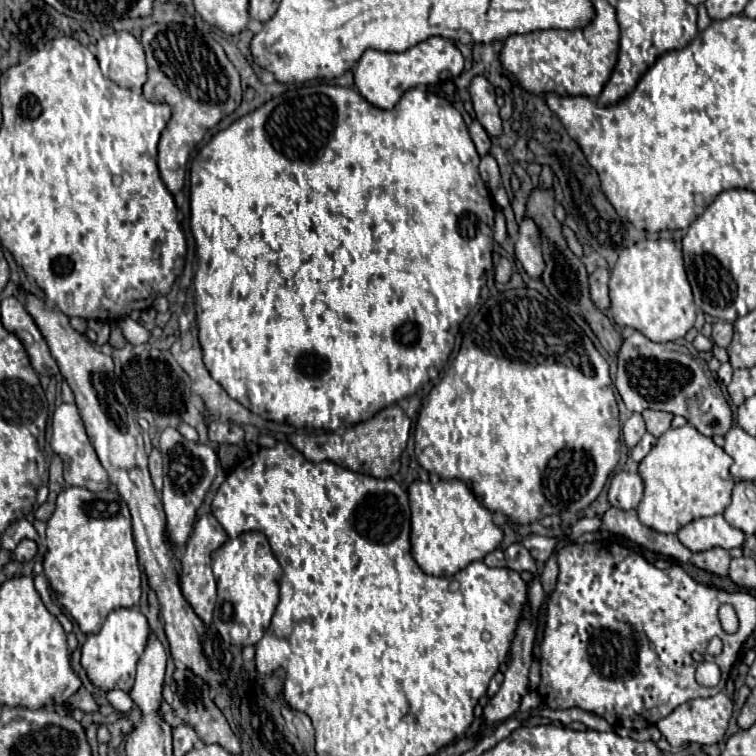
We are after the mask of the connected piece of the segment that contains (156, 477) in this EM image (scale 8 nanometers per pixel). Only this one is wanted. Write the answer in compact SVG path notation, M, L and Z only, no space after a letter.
M153 449L151 455L149 455L149 473L151 473L151 479L153 479L155 491L159 493L161 487L163 487L163 469L161 469L161 453L157 449Z

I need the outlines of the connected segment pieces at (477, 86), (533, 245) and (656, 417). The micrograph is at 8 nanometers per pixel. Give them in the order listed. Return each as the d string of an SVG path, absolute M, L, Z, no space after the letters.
M477 75L471 81L469 93L471 93L471 101L473 101L477 121L485 127L489 137L499 137L503 133L503 123L501 123L501 117L499 117L499 107L495 103L493 85L485 77Z
M523 219L519 225L519 239L515 243L515 257L523 265L525 273L539 281L543 275L543 257L541 257L541 239L539 229L531 219Z
M645 409L641 415L643 415L643 419L645 419L647 431L649 431L653 437L657 437L657 439L671 427L671 421L673 421L673 415L671 415L671 413L665 413L665 411Z

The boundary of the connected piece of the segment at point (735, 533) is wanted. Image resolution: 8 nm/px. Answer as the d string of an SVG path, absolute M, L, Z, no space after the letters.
M723 515L695 519L689 525L681 527L677 537L693 553L709 551L711 547L733 549L733 547L741 547L745 541L745 533L733 527L731 523L727 523Z

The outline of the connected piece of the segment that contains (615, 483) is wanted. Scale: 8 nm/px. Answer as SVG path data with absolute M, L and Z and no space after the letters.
M619 471L611 479L609 503L619 509L635 509L643 497L643 479L637 471Z

